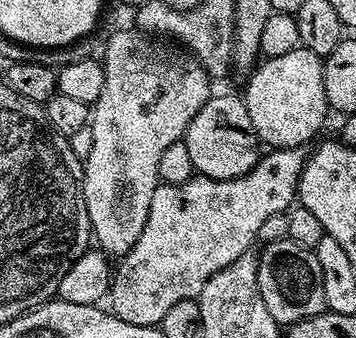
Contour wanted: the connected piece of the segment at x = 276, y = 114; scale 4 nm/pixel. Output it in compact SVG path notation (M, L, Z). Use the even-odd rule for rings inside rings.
M303 47L290 51L290 55L278 55L261 60L251 70L248 86L242 91L246 111L250 115L250 123L259 140L272 149L299 149L307 146L308 140L324 125L330 116L326 87L324 86L324 63L317 53Z

